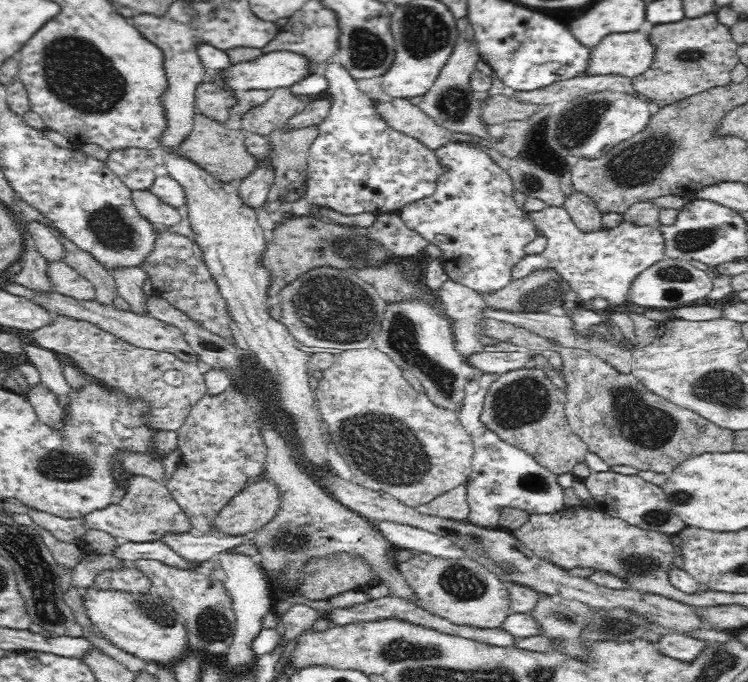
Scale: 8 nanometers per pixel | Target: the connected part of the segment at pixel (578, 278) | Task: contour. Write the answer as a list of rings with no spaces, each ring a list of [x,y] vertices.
[[[546,207],[531,212],[536,226],[544,232],[547,248],[541,253],[522,257],[512,269],[511,280],[517,281],[534,270],[556,268],[564,280],[578,290],[577,300],[592,300],[599,296],[609,302],[609,309],[630,303],[629,288],[633,279],[653,264],[665,258],[665,241],[659,225],[638,225],[624,221],[610,230],[599,229],[591,233],[582,232],[574,224],[564,207]]]

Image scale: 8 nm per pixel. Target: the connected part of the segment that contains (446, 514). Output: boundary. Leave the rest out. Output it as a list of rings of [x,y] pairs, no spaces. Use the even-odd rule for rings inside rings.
[[[458,486],[456,490],[437,496],[436,500],[432,500],[424,506],[416,507],[416,511],[423,516],[465,521],[469,516],[466,490],[465,486]]]

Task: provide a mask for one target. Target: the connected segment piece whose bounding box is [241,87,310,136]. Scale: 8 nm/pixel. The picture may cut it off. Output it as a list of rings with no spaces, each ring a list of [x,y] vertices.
[[[289,87],[276,89],[266,104],[250,110],[243,116],[241,128],[248,133],[268,136],[283,128],[292,116],[303,112],[309,104],[309,96],[294,96]]]

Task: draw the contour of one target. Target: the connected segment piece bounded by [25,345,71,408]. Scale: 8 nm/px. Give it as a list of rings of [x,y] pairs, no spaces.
[[[26,345],[25,354],[29,356],[29,362],[39,370],[41,382],[58,397],[60,406],[66,408],[71,386],[66,382],[56,353],[33,345]]]

